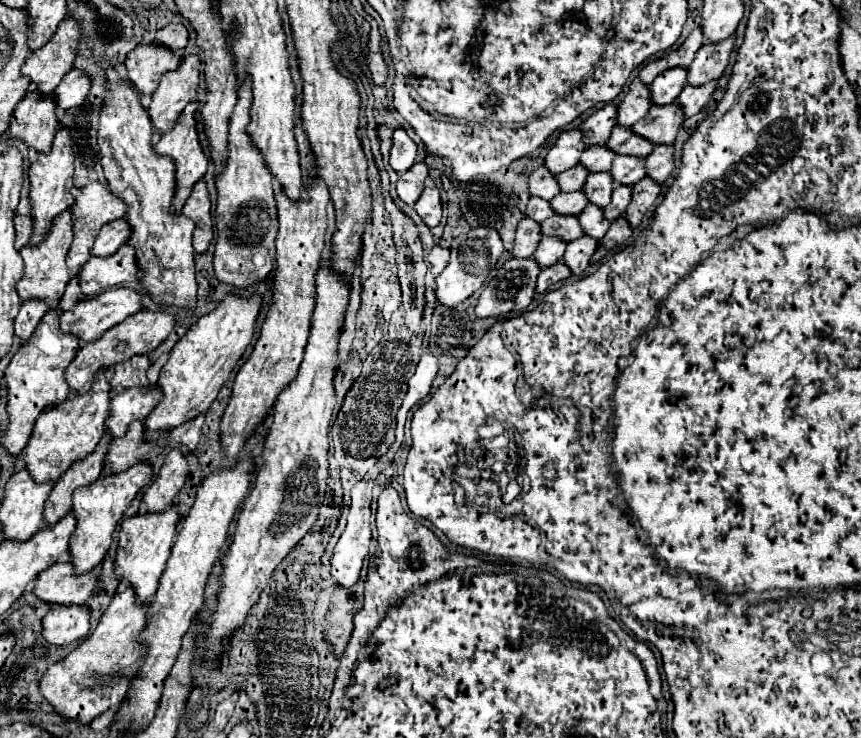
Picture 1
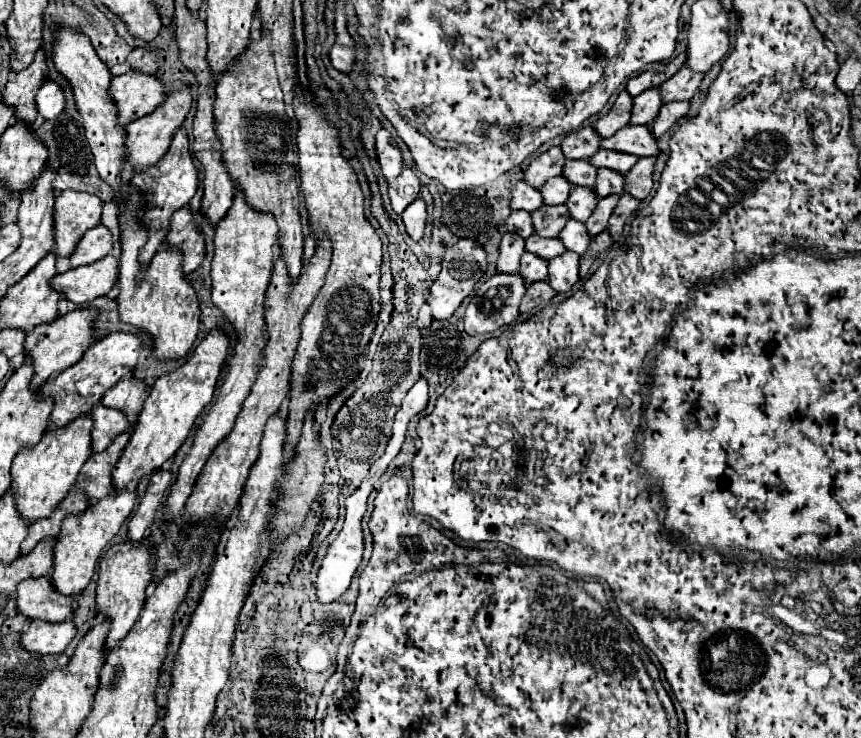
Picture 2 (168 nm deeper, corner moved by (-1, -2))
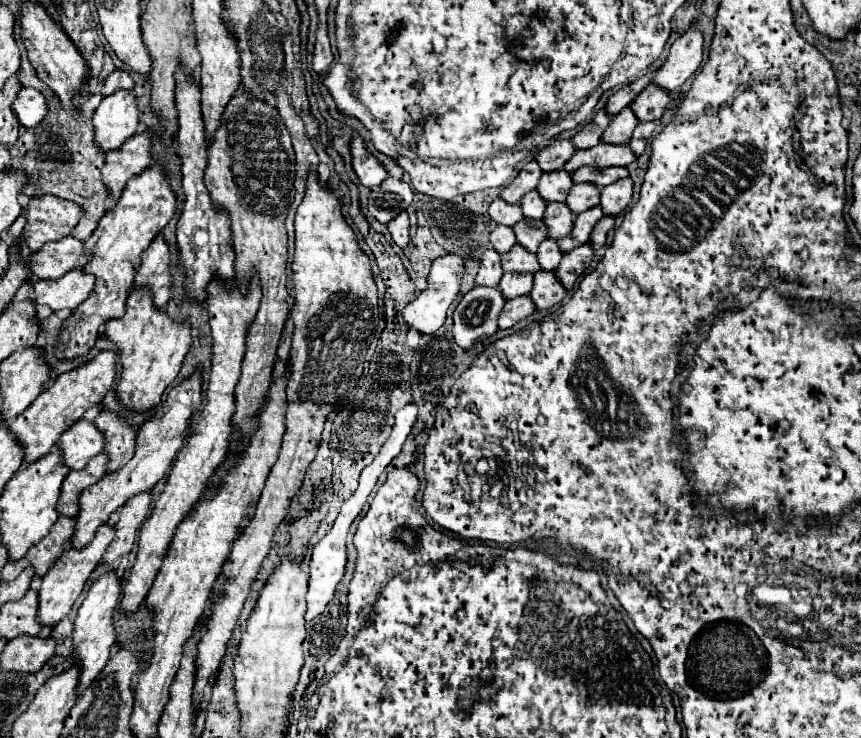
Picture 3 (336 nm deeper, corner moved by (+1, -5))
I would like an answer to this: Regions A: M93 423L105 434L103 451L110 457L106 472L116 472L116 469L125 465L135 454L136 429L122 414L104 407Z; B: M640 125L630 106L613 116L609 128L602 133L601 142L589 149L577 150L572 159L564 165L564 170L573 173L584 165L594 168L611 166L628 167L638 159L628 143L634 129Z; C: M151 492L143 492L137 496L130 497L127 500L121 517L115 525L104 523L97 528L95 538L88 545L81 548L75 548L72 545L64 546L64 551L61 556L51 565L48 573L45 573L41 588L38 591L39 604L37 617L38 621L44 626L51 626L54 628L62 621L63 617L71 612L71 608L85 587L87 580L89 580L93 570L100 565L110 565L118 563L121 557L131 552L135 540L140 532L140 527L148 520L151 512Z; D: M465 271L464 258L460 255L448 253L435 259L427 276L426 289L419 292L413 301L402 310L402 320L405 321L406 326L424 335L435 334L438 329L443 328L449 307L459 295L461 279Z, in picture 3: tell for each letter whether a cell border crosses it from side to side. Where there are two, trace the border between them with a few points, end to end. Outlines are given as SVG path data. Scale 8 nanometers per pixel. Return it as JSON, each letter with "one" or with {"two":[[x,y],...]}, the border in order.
{"A":"one","B":{"two":[[601,142],[614,144],[627,144]]},"C":{"two":[[114,525],[115,534],[104,550],[101,562]]},"D":"one"}

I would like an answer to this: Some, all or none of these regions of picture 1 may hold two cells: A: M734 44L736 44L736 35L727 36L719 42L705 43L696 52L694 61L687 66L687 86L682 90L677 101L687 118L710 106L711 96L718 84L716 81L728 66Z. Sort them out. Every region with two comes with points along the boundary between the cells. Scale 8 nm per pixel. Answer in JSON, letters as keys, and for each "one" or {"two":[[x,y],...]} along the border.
{"A":{"two":[[716,80],[710,79],[697,85],[687,85]]}}

